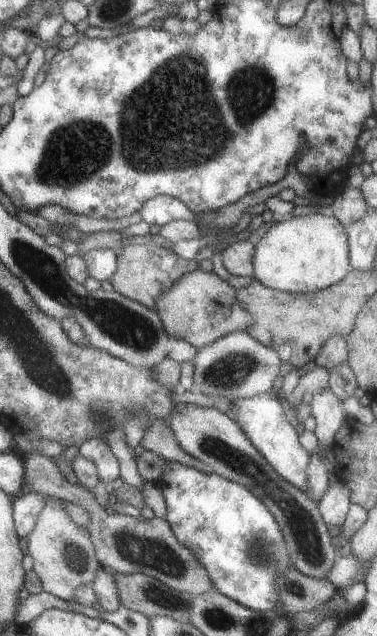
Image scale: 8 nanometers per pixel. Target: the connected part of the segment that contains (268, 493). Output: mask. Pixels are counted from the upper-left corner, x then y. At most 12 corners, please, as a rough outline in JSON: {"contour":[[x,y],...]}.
{"contour":[[178,404],[167,425],[210,472],[251,490],[292,566],[335,554],[316,503],[272,470],[231,416]]}

